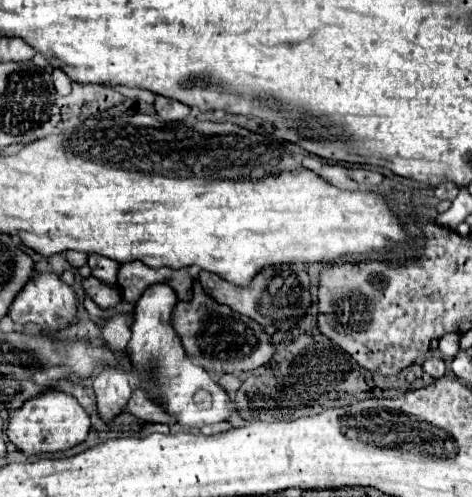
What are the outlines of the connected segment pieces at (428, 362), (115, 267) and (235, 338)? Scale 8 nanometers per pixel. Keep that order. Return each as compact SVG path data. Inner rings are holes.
M435 353L427 357L422 365L424 372L428 373L433 379L439 379L443 377L443 373L446 371L445 363L439 353Z
M89 255L87 265L91 267L91 275L93 277L103 281L105 285L111 285L111 287L117 285L117 271L119 271L119 263L117 261L111 261L111 259L101 257L101 255Z
M199 281L193 283L193 299L177 303L173 311L173 329L177 331L187 357L195 365L203 367L209 375L253 371L269 363L275 353L271 335L265 333L257 321L215 303L215 299L201 289Z

